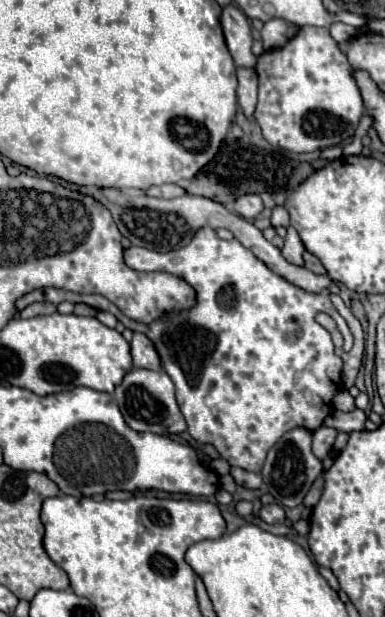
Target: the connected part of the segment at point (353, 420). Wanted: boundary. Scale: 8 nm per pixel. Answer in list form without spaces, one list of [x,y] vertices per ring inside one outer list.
[[[361,409],[343,413],[343,411],[333,411],[331,415],[331,427],[335,427],[339,433],[351,433],[351,431],[361,431],[365,425],[367,415]]]

